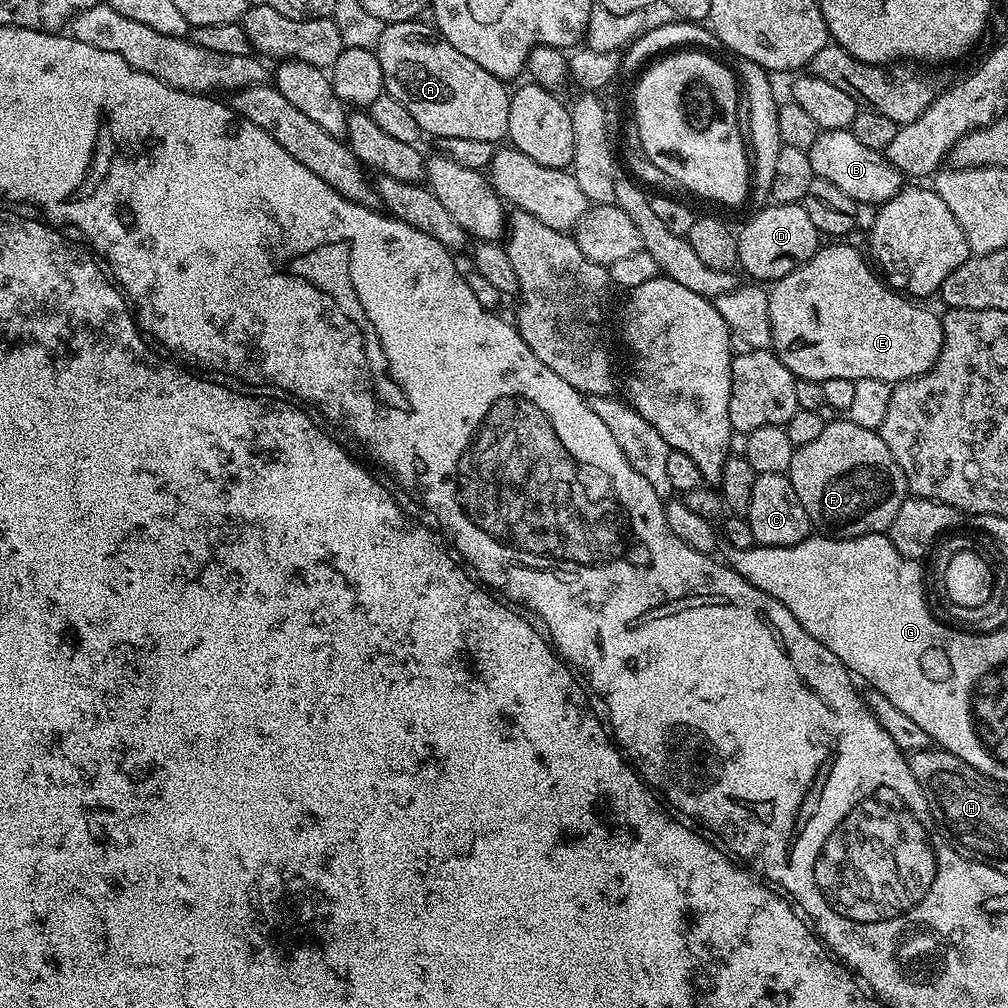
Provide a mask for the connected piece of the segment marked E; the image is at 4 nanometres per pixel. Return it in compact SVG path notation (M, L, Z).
M832 242L829 248L828 245L822 246L806 263L771 285L768 292L771 351L775 352L776 357L791 370L797 380L823 382L830 378L850 378L855 381L878 378L895 385L901 380L909 380L911 376L926 374L942 350L944 325L941 317L923 308L920 305L923 303L913 303L907 295L889 287L873 271L869 261L860 257L858 249L844 243L848 242Z

